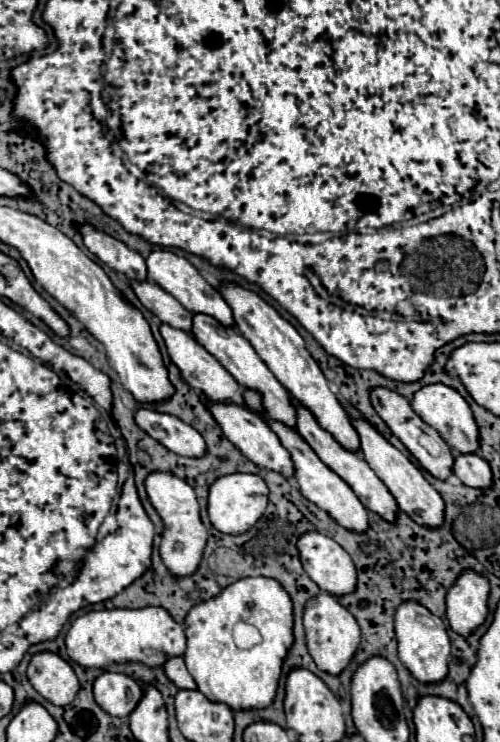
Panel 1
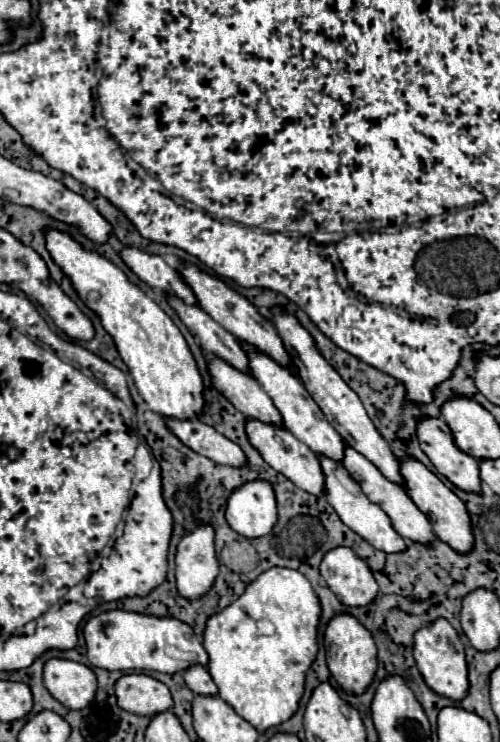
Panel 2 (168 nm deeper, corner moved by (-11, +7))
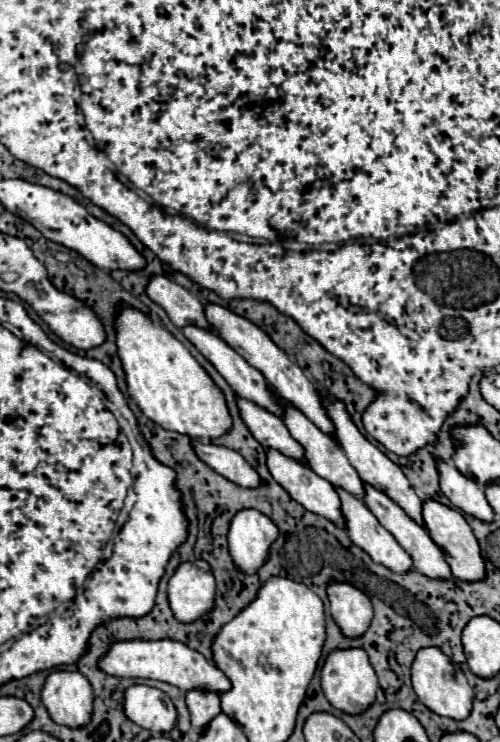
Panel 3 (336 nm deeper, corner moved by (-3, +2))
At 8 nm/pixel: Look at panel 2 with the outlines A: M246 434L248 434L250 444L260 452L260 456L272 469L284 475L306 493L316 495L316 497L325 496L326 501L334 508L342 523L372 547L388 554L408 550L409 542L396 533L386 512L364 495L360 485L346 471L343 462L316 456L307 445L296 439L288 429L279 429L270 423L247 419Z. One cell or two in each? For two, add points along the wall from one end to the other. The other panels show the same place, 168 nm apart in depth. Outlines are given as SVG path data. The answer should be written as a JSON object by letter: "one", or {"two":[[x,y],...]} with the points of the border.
{"A":{"two":[[319,456],[320,468],[324,475],[325,495]]}}

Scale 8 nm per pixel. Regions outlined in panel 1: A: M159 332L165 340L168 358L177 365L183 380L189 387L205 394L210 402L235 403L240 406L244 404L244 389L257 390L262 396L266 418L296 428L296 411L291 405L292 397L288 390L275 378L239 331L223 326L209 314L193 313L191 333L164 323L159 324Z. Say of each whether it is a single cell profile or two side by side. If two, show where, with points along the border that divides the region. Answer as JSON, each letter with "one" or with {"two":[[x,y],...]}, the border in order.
{"A":{"two":[[191,333],[216,361],[243,389]]}}

